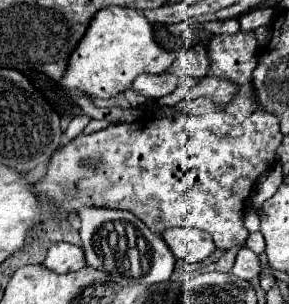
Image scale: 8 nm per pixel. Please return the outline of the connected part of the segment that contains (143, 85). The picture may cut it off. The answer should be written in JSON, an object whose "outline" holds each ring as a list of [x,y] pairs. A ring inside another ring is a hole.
{"outline":[[[169,72],[155,74],[155,76],[143,74],[133,82],[133,90],[147,98],[161,98],[161,96],[171,94],[179,84],[181,84],[181,78]]]}

